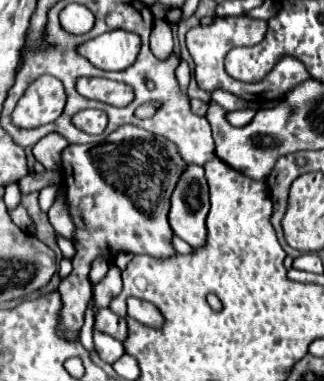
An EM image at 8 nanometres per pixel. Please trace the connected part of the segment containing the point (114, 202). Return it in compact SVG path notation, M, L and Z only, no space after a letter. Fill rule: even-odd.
M122 125L120 129L112 131L104 141L90 143L90 145L68 145L64 149L64 181L66 181L66 205L68 213L74 221L74 235L72 243L76 255L72 257L72 273L64 277L58 285L58 293L62 299L60 311L60 325L58 331L66 339L80 337L80 329L84 325L84 313L92 299L92 285L88 283L90 267L96 259L112 261L118 253L132 253L132 255L150 255L156 259L174 257L176 251L172 247L172 229L168 225L168 211L170 211L170 195L186 171L186 161L180 157L176 145L160 135L154 135L146 129L136 125Z

